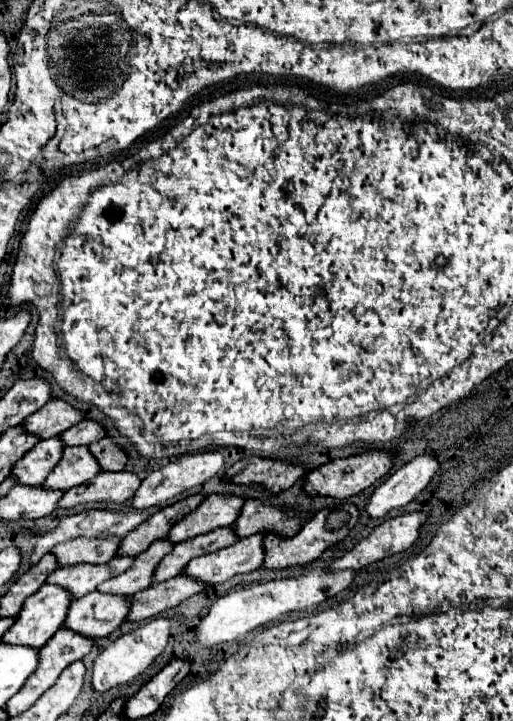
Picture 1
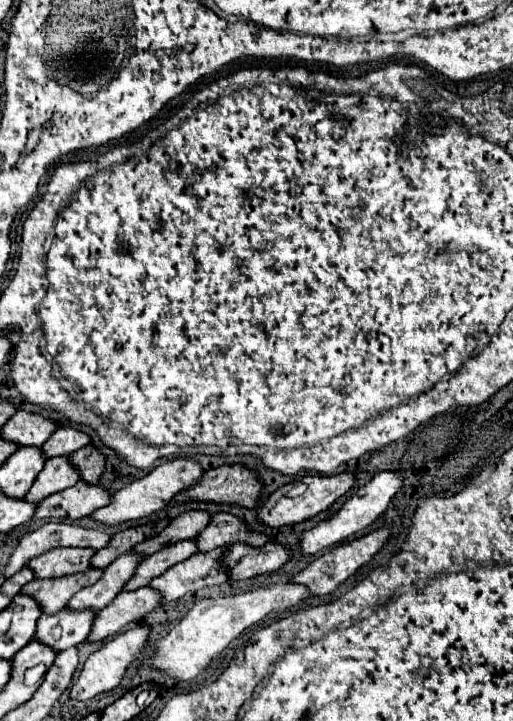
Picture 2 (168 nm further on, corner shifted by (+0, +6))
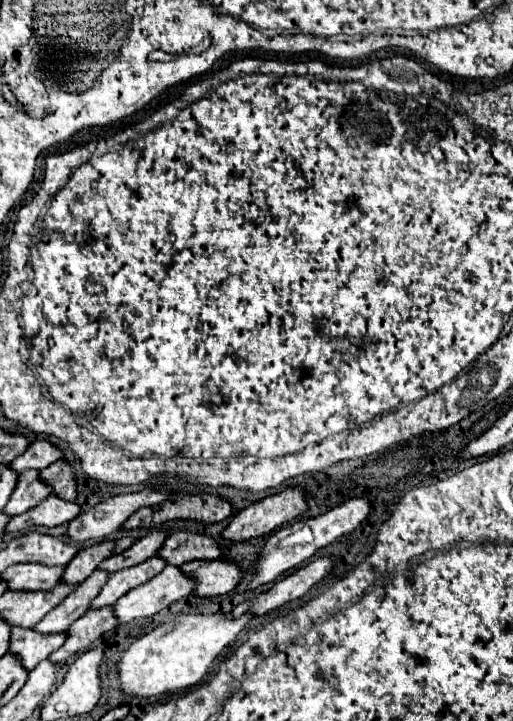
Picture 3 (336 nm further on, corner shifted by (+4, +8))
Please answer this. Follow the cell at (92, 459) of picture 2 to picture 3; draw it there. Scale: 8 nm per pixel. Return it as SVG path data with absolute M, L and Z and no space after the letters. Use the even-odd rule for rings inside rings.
M58 460L56 464L50 464L40 472L40 480L46 482L58 498L70 502L76 498L76 482L72 474L74 474L74 468L68 462Z

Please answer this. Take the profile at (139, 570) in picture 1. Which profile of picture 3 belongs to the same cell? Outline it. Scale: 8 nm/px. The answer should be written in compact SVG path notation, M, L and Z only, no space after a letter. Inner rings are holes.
M100 570L92 572L92 576L88 576L82 584L78 584L78 588L70 592L70 596L66 596L66 600L58 604L52 612L48 612L44 620L40 620L40 624L34 626L34 630L42 634L66 632L70 624L74 624L80 616L88 612L90 602L100 594L100 588L104 586L106 578L108 572L100 572Z

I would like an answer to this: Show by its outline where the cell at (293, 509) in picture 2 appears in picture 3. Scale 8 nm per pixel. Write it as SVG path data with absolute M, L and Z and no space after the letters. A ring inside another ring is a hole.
M286 488L284 492L268 496L238 512L234 520L222 530L222 538L244 542L266 536L302 512L306 512L304 492L300 488Z

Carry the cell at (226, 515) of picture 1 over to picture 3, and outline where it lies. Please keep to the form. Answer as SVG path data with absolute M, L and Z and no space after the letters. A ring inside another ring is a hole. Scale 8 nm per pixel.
M150 532L146 534L144 538L136 540L128 550L124 550L122 554L116 554L116 556L110 556L106 560L102 560L102 564L98 566L98 570L104 570L104 572L118 572L118 570L124 570L124 568L130 568L130 566L136 566L152 556L156 556L158 552L158 546L166 540L166 532Z

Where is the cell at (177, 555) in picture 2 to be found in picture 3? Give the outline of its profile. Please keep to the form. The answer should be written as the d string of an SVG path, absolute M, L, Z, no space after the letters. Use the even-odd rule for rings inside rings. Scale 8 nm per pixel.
M152 556L150 560L146 560L146 562L138 564L138 566L132 566L128 570L124 568L124 570L116 572L116 574L110 574L104 588L100 590L100 594L92 600L90 608L98 610L98 608L104 608L104 606L112 606L120 596L124 596L132 588L152 580L164 566L166 564L160 558Z

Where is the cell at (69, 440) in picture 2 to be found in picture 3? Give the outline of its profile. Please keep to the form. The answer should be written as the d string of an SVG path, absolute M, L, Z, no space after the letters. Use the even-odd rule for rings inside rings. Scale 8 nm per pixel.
M36 440L28 446L28 450L24 454L14 458L8 466L18 474L24 470L44 470L52 462L60 460L60 456L62 456L62 452L56 446L52 446L46 440Z

